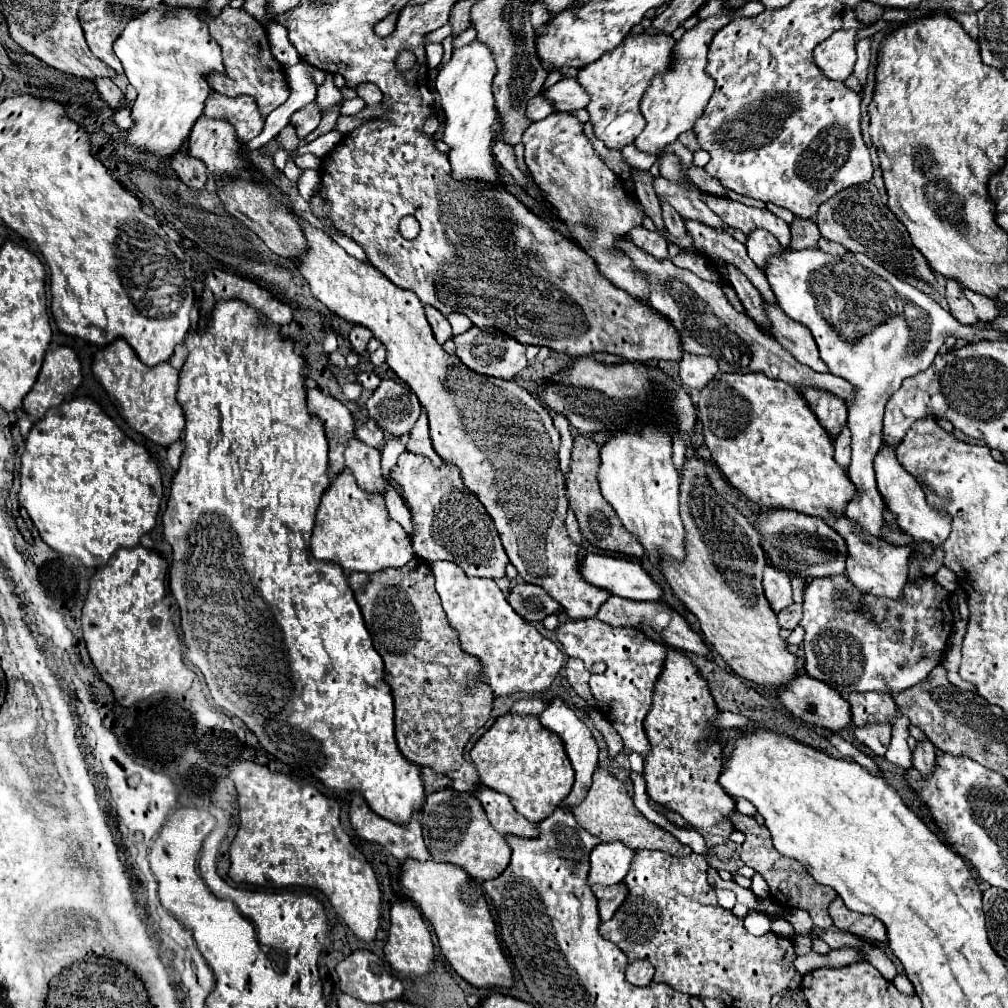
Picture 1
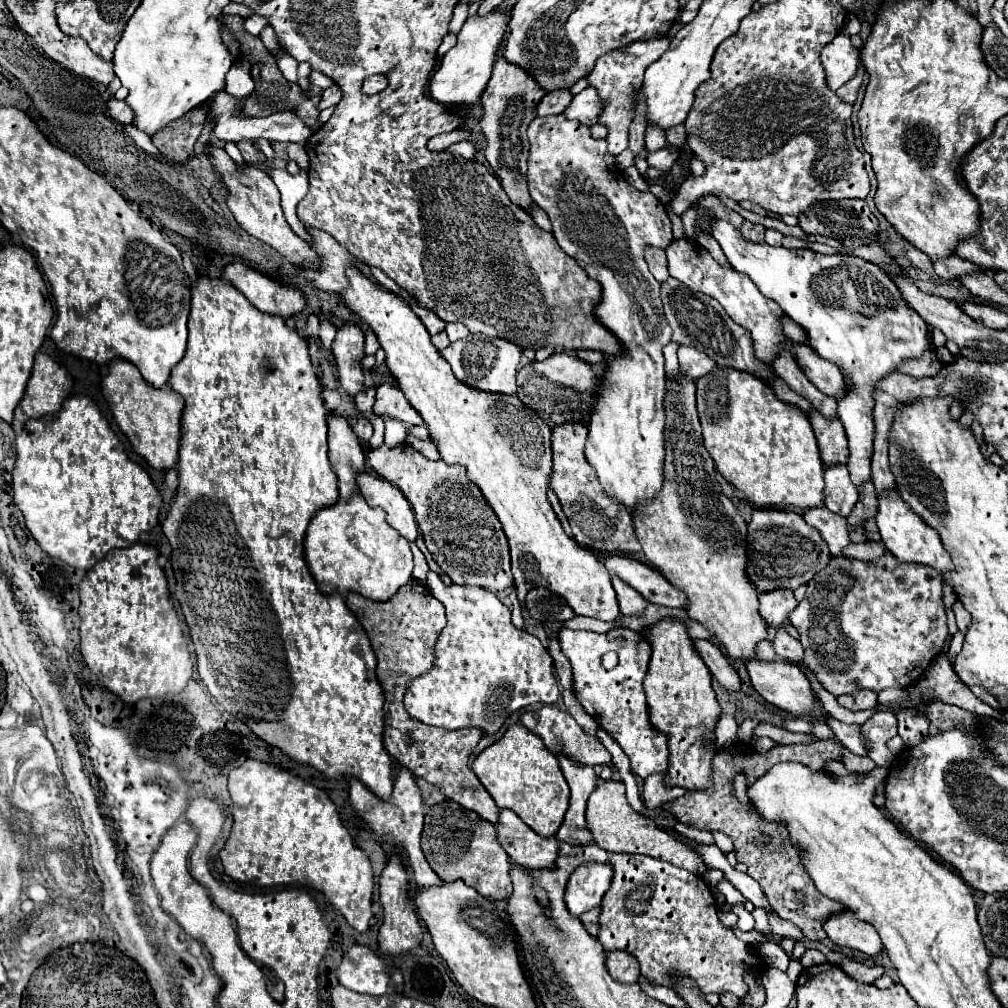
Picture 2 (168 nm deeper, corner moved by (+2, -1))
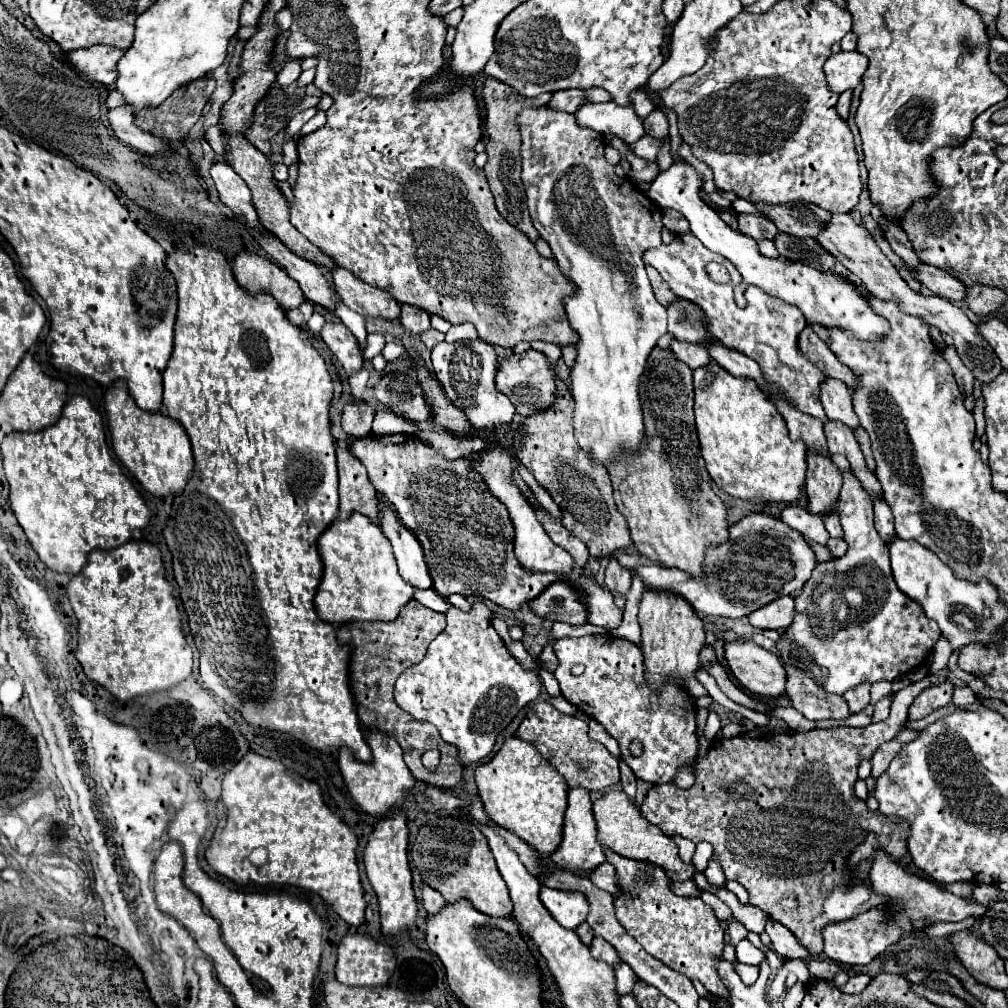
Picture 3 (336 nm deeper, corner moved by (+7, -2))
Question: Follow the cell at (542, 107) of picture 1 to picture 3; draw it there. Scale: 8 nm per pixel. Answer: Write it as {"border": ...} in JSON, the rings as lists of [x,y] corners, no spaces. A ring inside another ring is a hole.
{"border":[[[566,89],[560,93],[552,93],[552,99],[548,103],[550,109],[566,111],[566,113],[576,113],[576,109],[586,101],[582,89]]]}

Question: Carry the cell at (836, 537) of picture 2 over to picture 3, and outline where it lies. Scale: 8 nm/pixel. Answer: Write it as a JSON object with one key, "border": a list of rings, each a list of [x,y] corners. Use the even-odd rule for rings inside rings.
{"border":[[[788,505],[788,507],[782,511],[780,519],[784,519],[792,529],[800,531],[808,541],[816,541],[816,543],[820,543],[820,545],[826,545],[828,539],[830,539],[828,531],[826,531],[826,527],[824,527],[822,517],[810,513],[810,511],[804,509],[804,507]]]}

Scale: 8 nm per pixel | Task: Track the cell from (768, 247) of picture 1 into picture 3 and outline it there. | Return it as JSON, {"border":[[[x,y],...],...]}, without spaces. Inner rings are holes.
{"border":[[[746,213],[738,215],[738,229],[756,241],[774,239],[778,233],[776,225],[772,225],[770,219],[762,217],[762,215],[746,215]]]}

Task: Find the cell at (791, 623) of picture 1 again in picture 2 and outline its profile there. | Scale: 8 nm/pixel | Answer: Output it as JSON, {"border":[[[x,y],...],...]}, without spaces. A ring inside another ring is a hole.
{"border":[[[783,628],[777,630],[777,638],[773,640],[773,648],[775,648],[775,652],[779,656],[787,658],[787,660],[791,660],[795,664],[805,666],[805,662],[803,661],[804,649],[801,642],[795,640],[795,638],[791,638]]]}

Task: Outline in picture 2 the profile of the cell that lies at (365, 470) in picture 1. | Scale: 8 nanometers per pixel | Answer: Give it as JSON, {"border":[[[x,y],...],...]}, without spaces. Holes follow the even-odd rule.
{"border":[[[359,474],[357,486],[367,504],[385,510],[385,518],[391,528],[395,528],[409,542],[417,540],[419,530],[415,522],[415,514],[411,510],[411,504],[397,486],[389,484],[387,480],[379,480],[379,476],[375,474]]]}

